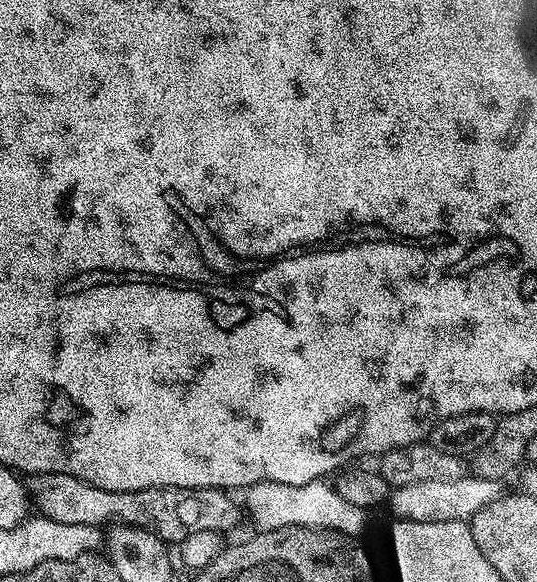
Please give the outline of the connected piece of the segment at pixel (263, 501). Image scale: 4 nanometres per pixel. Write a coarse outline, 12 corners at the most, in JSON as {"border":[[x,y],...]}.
{"border":[[326,480],[245,487],[255,531],[358,536],[367,511]]}

